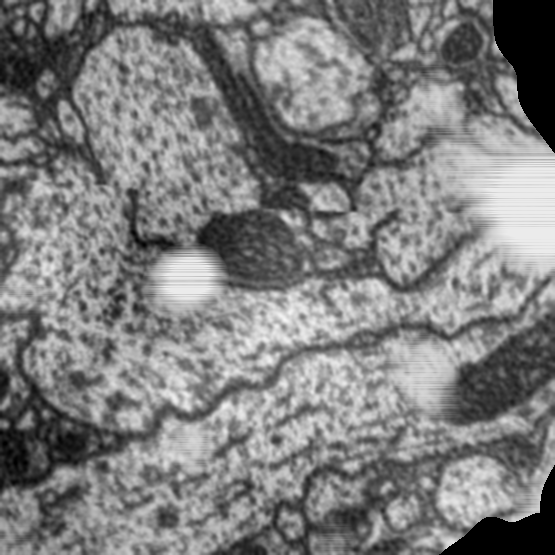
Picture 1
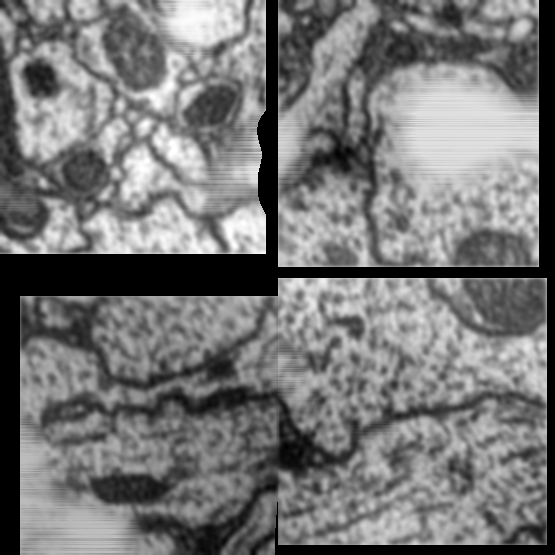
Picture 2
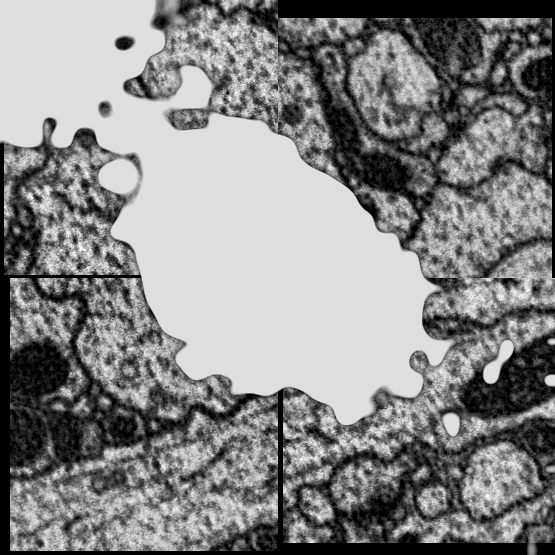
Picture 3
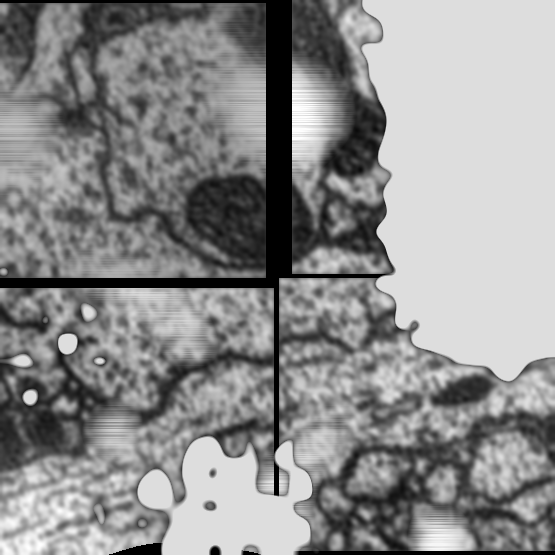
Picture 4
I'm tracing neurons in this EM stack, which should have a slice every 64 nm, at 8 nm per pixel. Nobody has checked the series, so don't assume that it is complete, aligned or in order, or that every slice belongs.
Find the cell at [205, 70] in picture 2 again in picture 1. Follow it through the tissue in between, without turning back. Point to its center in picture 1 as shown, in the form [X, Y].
[451, 8]

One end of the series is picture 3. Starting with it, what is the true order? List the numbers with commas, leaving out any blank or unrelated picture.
3, 1, 4, 2

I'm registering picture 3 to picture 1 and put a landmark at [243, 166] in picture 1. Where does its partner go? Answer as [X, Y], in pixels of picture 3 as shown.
[329, 166]

